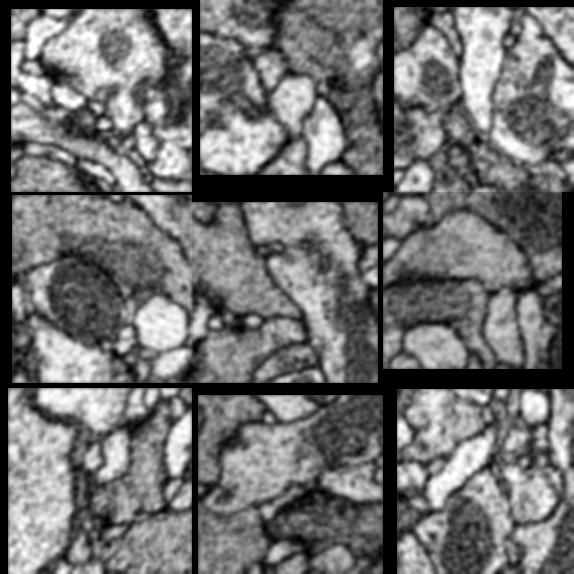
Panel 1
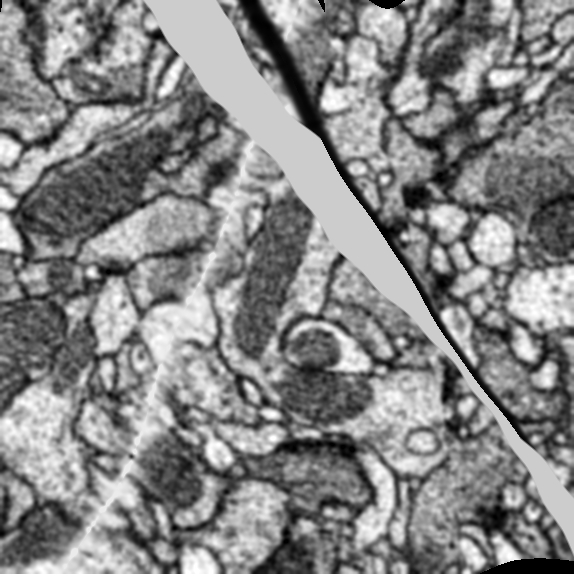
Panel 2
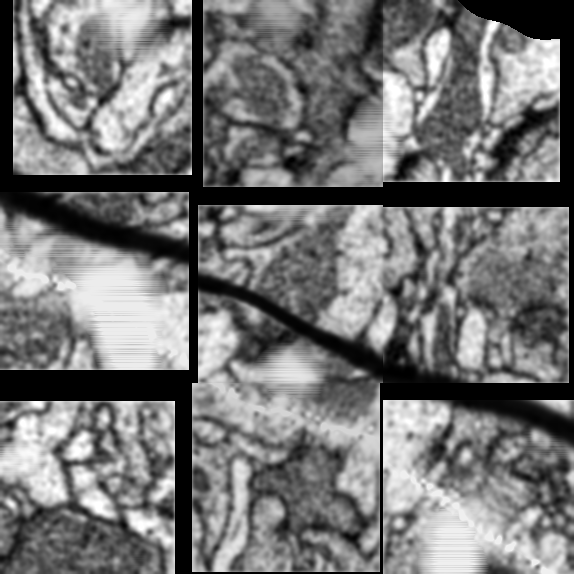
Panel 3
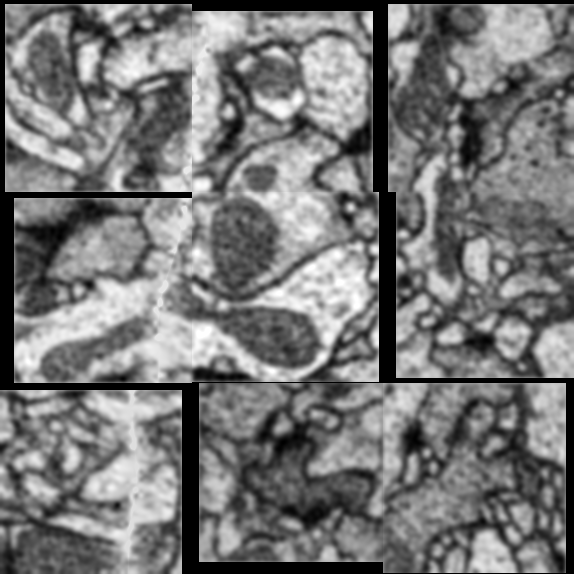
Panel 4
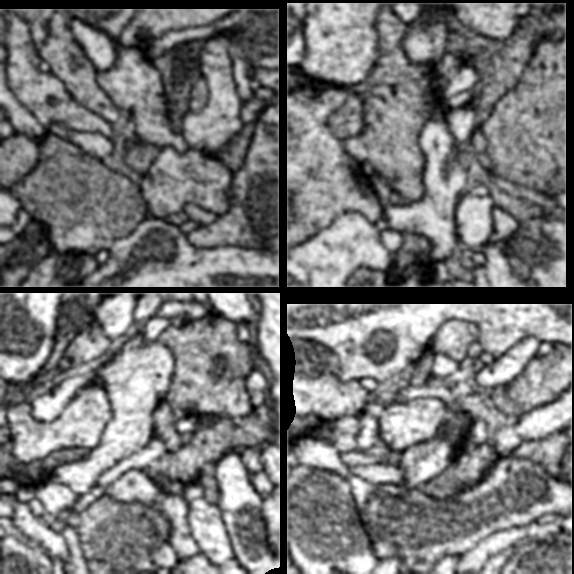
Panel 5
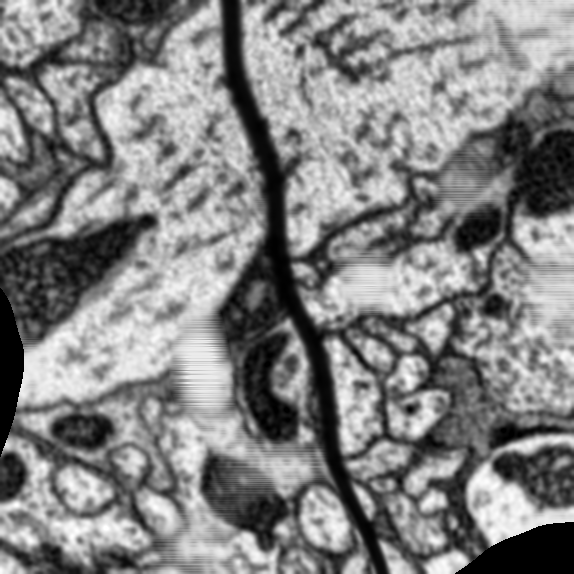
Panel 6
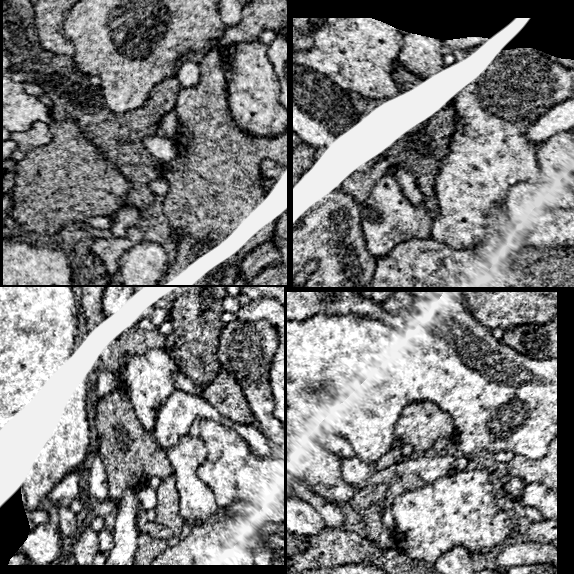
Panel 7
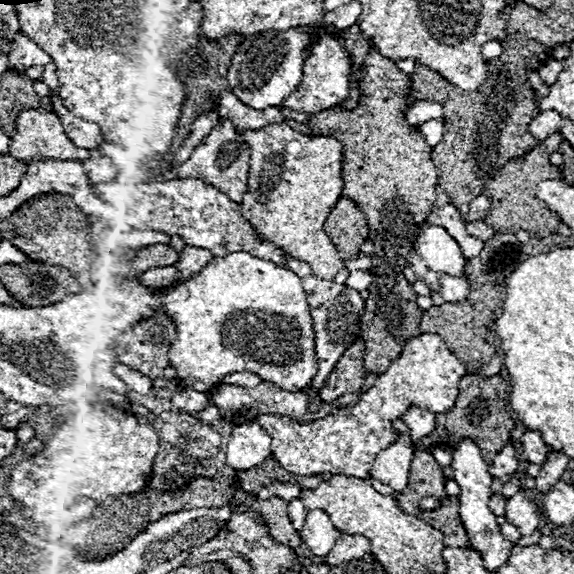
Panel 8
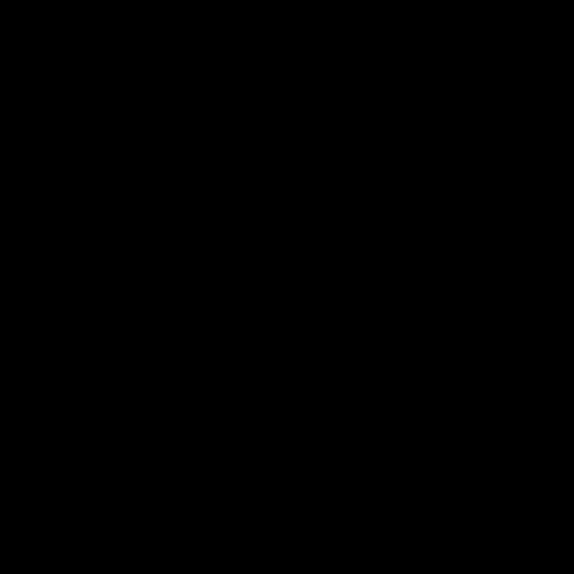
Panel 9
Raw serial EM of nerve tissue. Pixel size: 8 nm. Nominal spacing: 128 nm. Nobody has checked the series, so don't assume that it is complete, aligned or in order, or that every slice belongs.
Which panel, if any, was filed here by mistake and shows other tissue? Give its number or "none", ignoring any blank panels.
6

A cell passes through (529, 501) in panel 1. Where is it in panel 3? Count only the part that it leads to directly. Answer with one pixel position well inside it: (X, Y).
(83, 449)

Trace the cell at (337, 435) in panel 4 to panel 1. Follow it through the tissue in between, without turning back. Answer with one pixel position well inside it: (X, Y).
(291, 570)

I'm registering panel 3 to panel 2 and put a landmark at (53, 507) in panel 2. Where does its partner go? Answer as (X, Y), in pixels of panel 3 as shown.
(51, 525)

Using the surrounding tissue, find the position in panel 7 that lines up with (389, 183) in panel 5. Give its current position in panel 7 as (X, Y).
(243, 258)

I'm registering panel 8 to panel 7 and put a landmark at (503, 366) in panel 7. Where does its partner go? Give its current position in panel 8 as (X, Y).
(67, 315)

